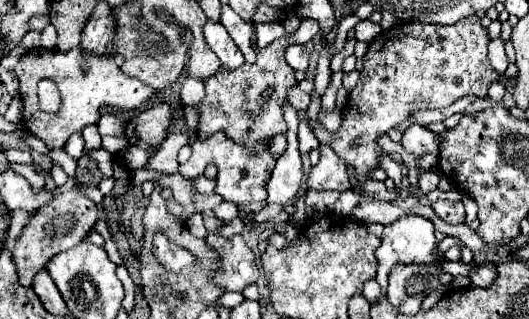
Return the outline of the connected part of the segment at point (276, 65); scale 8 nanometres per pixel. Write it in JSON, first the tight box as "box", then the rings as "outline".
{"box":[197,18,319,148],"outline":[[[303,18],[297,32],[257,52],[255,64],[243,64],[237,70],[221,68],[217,74],[205,80],[205,98],[197,104],[199,108],[199,128],[197,138],[207,140],[215,132],[225,132],[227,138],[235,140],[245,148],[255,148],[259,144],[269,144],[277,134],[287,134],[287,124],[283,120],[283,102],[289,88],[297,86],[295,70],[285,62],[285,48],[295,42],[309,42],[319,31],[318,23]]]}

